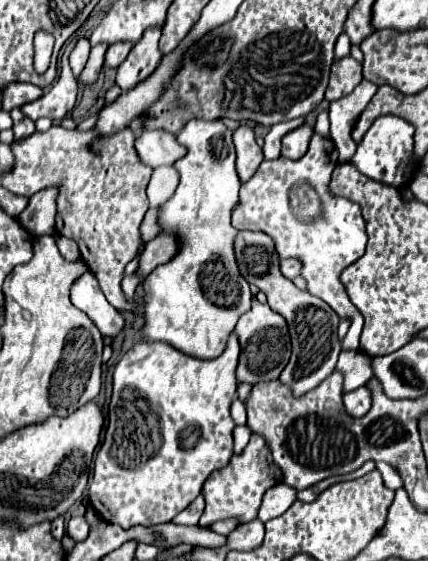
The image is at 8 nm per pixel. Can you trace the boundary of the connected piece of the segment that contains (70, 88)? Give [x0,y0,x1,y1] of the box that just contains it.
[22,41,78,121]

